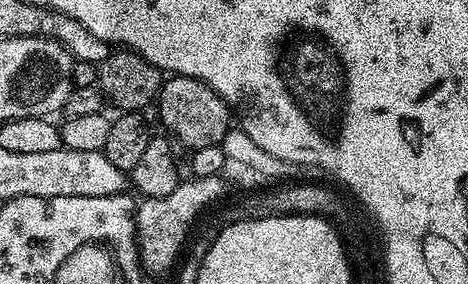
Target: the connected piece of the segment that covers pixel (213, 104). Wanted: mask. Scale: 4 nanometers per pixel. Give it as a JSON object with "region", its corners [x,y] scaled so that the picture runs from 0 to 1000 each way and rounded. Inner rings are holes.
{"region":[[[365,264],[361,275],[348,278],[346,313],[338,324],[333,356],[335,380],[338,408],[346,419],[348,444],[357,451],[353,461],[374,496],[380,489],[393,518],[406,521],[404,528],[472,511],[496,447],[494,370],[485,366],[479,345],[470,345],[470,331],[462,331],[462,317],[453,317],[453,303],[408,268]]]}

